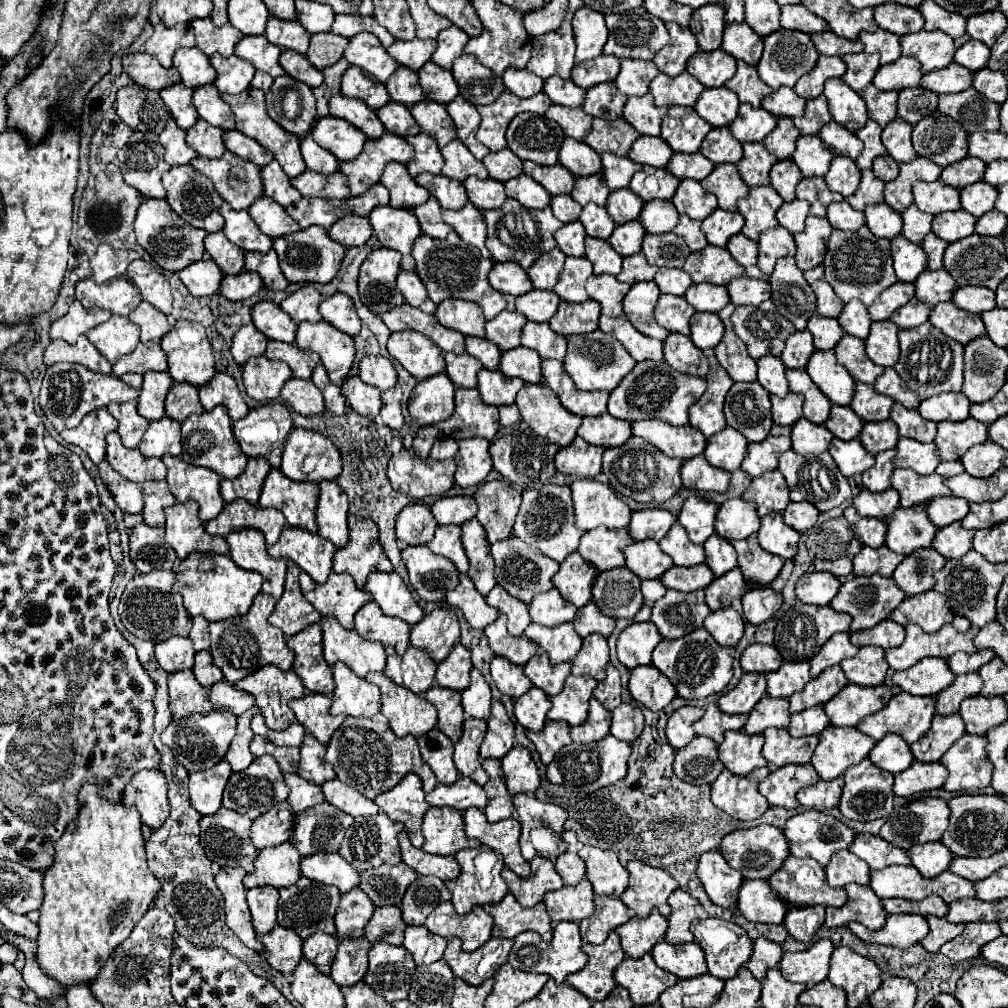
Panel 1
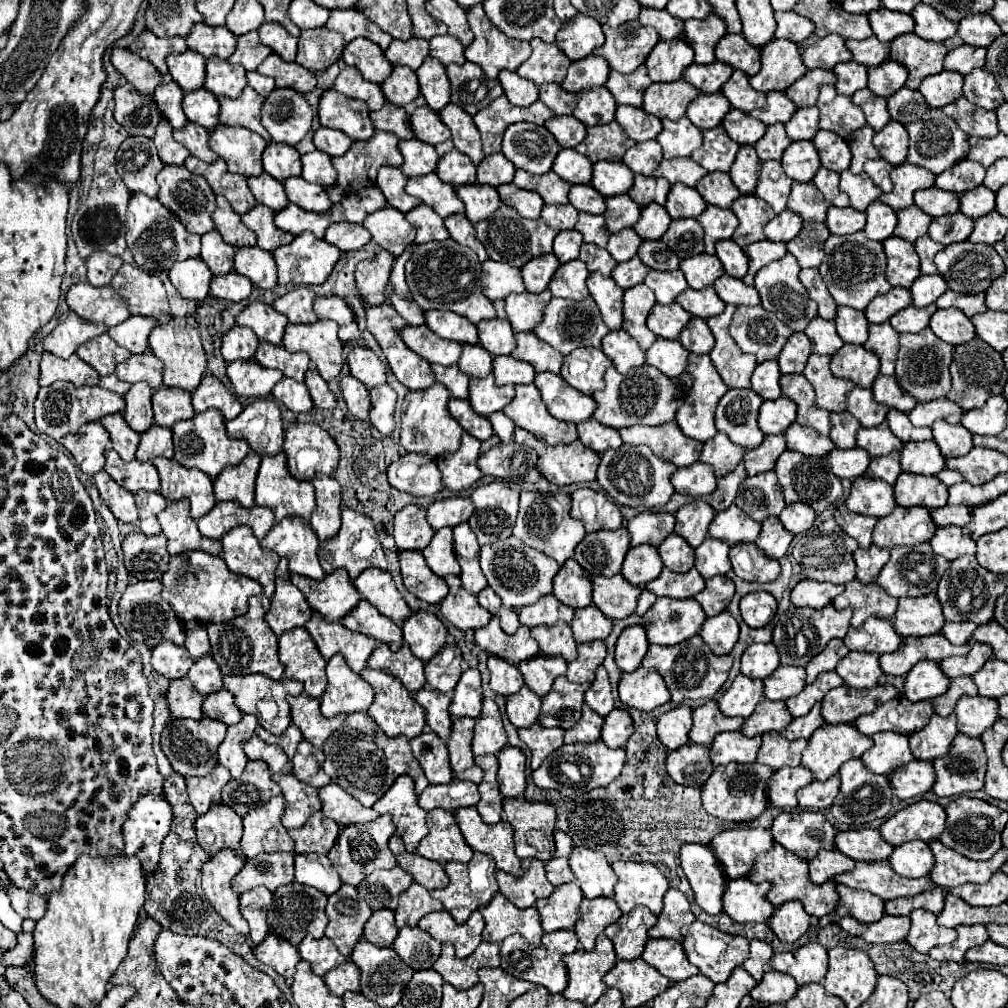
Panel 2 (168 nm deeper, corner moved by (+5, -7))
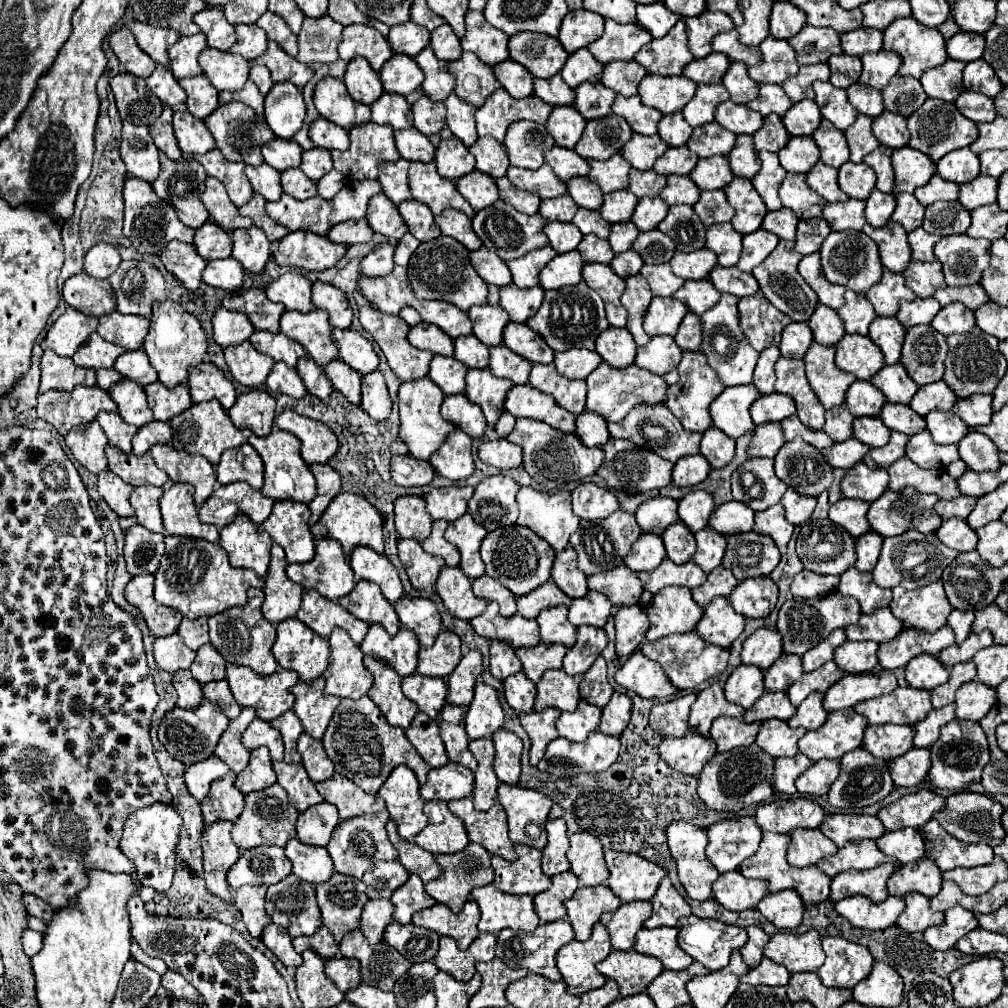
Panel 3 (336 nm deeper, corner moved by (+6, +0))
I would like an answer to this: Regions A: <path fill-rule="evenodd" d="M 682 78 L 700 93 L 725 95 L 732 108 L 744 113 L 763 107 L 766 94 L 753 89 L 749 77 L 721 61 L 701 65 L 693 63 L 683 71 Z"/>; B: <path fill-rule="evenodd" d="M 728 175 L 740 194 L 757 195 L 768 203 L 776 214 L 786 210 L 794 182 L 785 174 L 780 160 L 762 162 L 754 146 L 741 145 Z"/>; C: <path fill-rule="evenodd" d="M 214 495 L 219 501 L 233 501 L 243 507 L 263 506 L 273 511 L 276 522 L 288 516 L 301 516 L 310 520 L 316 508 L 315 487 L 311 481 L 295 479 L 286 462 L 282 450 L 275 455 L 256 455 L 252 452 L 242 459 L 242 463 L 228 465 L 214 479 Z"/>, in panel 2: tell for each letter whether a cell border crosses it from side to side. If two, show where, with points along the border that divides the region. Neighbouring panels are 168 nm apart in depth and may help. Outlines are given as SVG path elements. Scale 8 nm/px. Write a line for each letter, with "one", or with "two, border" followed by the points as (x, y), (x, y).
A: two, border (733, 70), (727, 81), (720, 91)
B: two, border (762, 162), (758, 178), (754, 193)
C: two, border (261, 456), (255, 479), (253, 498), (255, 504)

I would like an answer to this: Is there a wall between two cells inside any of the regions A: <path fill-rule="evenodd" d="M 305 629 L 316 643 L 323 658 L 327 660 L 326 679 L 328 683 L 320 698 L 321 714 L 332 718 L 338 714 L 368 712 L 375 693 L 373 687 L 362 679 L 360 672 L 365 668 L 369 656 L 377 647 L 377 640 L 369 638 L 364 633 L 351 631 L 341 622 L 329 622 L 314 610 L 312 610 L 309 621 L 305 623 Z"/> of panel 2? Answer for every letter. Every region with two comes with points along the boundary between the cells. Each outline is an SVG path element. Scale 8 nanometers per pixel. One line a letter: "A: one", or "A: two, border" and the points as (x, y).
A: two, border (327, 660), (338, 651), (344, 657), (346, 663), (359, 673)

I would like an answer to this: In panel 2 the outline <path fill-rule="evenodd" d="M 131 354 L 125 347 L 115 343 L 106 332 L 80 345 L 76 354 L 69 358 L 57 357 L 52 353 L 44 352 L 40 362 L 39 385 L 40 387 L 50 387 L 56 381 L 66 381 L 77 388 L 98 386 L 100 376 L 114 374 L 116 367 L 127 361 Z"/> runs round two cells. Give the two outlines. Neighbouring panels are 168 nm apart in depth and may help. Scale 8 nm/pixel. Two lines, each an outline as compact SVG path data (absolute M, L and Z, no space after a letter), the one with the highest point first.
M105 332L80 345L76 354L87 365L91 365L98 375L106 376L114 374L116 367L127 361L132 353L115 343Z
M44 352L40 362L40 387L50 387L56 381L66 381L74 387L98 386L100 375L77 354L69 358Z

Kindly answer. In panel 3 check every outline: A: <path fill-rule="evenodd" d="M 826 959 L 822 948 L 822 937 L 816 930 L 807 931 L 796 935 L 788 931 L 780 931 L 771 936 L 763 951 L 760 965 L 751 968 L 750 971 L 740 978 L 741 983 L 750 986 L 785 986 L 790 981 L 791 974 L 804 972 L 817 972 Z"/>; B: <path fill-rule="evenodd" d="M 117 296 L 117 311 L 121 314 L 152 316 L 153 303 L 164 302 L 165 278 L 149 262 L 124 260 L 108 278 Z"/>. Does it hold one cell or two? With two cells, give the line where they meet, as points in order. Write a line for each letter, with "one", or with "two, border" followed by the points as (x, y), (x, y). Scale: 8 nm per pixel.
A: two, border (763, 957), (769, 957), (780, 963), (790, 974)
B: one

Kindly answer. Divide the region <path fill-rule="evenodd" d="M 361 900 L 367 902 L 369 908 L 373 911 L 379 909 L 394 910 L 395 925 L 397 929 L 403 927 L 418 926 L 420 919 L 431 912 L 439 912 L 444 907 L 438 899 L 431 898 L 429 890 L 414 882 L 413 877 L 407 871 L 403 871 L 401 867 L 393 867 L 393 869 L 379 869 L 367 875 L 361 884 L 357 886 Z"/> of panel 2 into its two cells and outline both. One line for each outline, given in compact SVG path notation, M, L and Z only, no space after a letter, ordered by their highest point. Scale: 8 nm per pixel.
M401 867L379 869L367 875L357 886L361 900L367 902L373 911L379 909L395 910L398 897L414 882L413 877Z
M413 882L398 897L397 908L394 910L395 925L398 930L406 926L415 927L425 915L442 910L442 903L431 898L429 890Z

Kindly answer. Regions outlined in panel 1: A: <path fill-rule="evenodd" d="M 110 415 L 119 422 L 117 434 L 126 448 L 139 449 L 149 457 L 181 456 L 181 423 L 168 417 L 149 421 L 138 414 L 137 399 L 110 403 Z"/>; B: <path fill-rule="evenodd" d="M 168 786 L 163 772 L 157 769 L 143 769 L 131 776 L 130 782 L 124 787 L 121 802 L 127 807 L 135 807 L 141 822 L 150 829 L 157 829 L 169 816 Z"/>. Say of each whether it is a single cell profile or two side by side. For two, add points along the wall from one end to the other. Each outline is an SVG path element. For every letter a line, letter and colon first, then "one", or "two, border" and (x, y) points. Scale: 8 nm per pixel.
A: two, border (150, 421), (139, 439), (138, 448)
B: one

